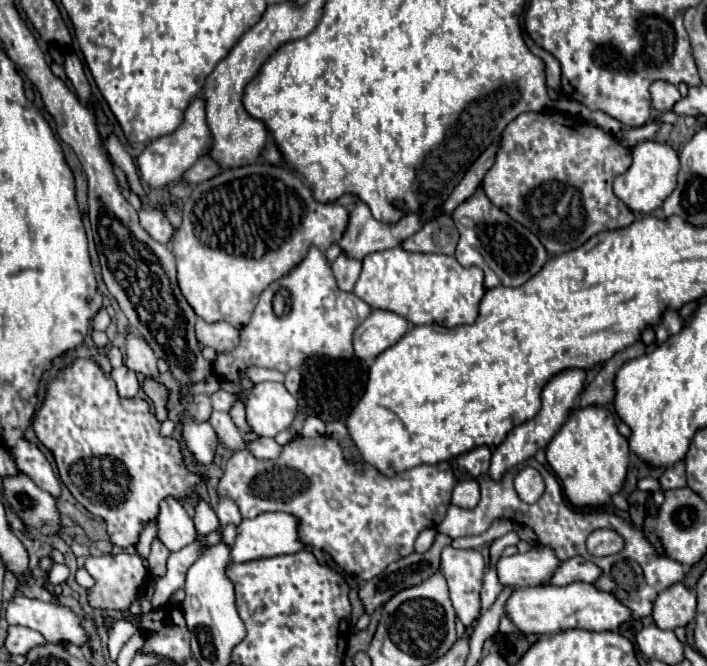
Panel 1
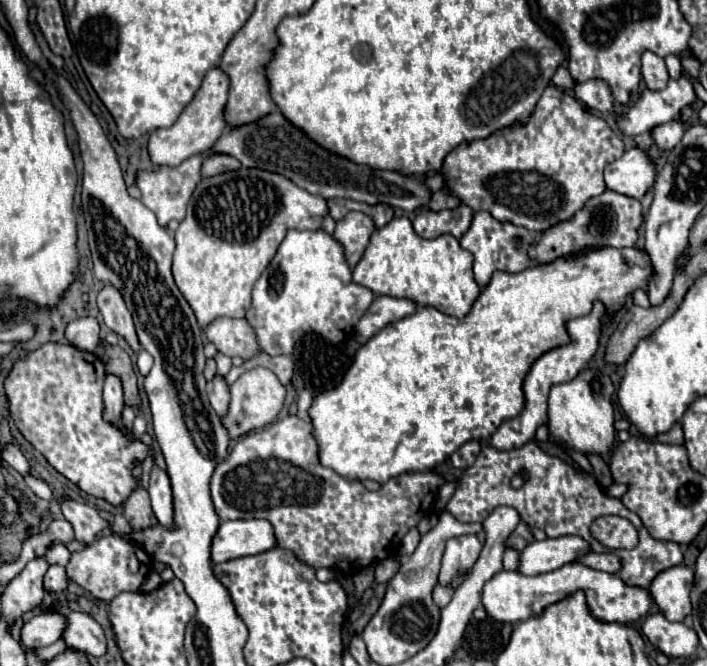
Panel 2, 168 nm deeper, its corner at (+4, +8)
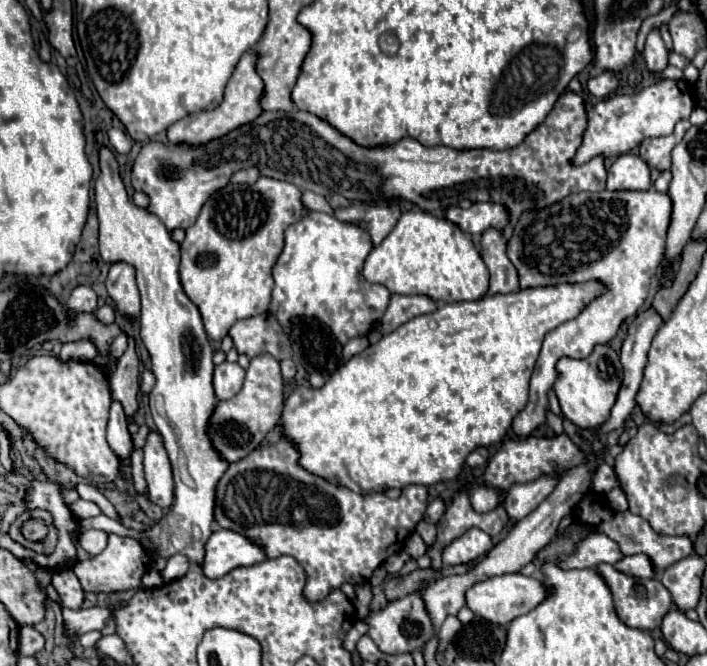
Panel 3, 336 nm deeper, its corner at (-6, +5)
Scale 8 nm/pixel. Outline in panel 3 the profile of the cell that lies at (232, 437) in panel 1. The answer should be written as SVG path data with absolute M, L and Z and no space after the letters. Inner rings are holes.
M224 362L214 370L214 390L218 400L228 400L242 388L244 370L238 364Z

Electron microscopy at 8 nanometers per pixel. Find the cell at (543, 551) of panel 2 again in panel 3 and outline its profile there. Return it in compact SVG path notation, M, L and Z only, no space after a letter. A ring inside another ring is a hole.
M592 532L576 544L576 550L570 556L560 558L558 566L562 570L568 570L568 568L594 568L600 562L614 564L620 558L622 558L622 554L620 554L618 544L614 540L610 540L604 534Z

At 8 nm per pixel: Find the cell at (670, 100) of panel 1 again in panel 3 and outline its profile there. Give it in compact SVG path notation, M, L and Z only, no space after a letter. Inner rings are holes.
M660 32L648 34L644 48L644 62L650 72L662 72L668 66L668 50L664 46L664 40L660 38Z

